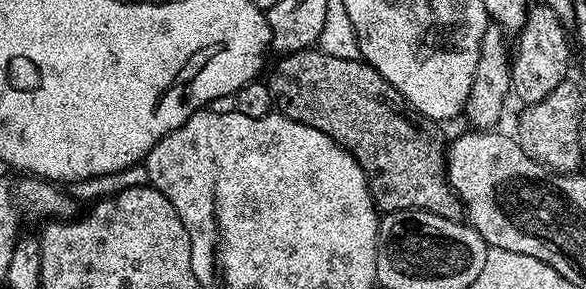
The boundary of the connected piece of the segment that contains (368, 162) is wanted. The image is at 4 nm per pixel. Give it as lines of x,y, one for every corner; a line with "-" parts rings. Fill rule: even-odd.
318,47
302,49
278,58
271,77
266,78
269,91
275,100
275,109
284,117
325,131
357,159
365,171
371,197
380,214
396,213
402,209
420,209
445,219
463,221
465,214
455,188
447,182
445,141
438,124
422,117
408,107
397,87
390,85
381,74
362,59
339,59
325,54

